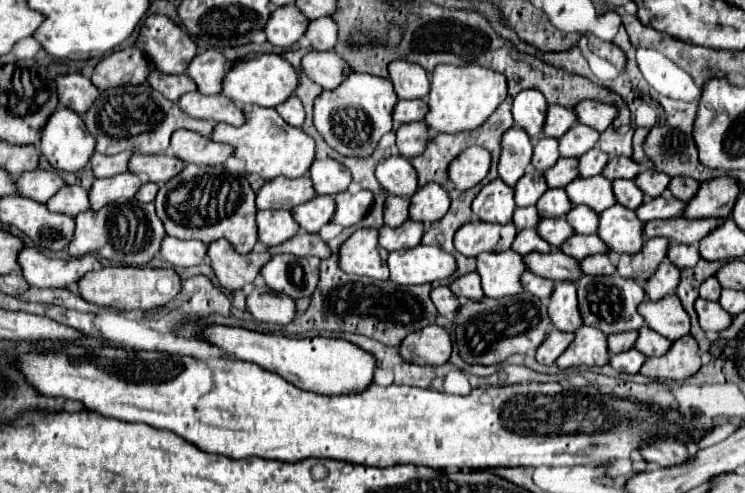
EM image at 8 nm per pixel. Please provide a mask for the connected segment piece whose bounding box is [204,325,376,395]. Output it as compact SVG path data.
M220 325L208 327L204 337L212 345L224 349L226 353L234 353L242 361L250 361L266 371L278 373L296 387L304 391L314 391L318 395L362 393L366 387L374 383L374 371L376 371L374 355L346 339L338 339L338 337L294 339L274 333L258 333L240 327L220 327Z

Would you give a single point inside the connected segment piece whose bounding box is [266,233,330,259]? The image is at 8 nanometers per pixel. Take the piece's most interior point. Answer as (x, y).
(303, 244)

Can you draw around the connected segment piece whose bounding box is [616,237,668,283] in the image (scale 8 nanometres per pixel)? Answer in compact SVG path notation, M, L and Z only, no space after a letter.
M654 237L642 245L642 251L638 251L638 255L630 253L620 255L616 271L620 277L642 283L656 271L658 263L666 257L666 249L668 249L668 239Z

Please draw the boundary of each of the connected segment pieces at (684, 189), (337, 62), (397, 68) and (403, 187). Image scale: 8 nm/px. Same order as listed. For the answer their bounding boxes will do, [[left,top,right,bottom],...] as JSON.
[[668,177,700,201],[302,51,348,89],[388,61,430,99],[376,155,418,197]]

